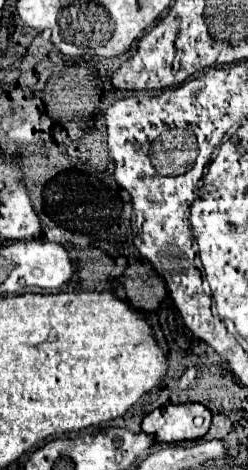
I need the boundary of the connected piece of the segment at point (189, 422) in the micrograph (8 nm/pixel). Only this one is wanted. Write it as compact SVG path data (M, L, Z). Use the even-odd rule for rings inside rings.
M169 404L153 410L141 422L141 430L151 434L155 442L199 440L207 434L211 412L203 404Z

